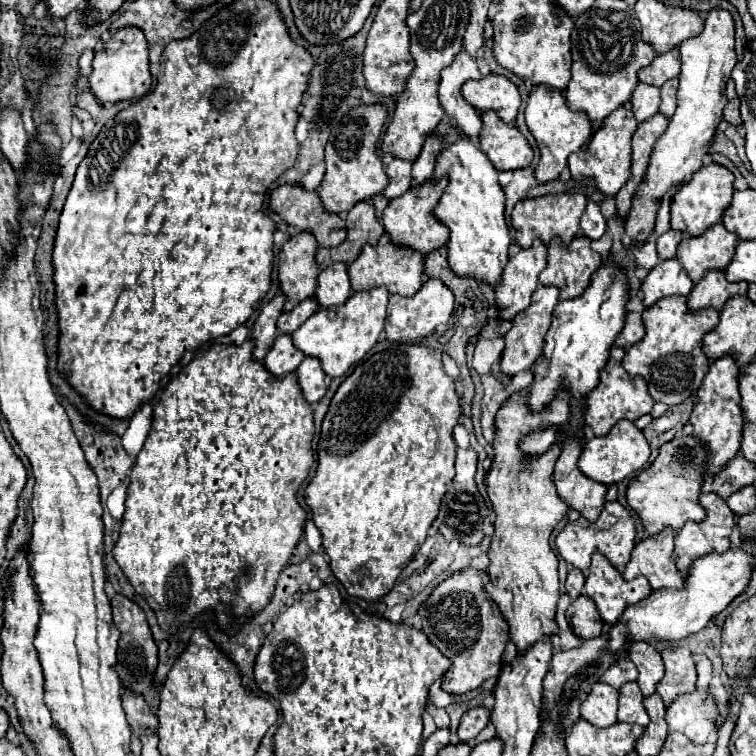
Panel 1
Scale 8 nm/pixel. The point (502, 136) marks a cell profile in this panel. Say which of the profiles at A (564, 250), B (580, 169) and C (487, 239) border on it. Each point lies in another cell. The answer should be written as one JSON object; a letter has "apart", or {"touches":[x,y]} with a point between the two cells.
{"A":"apart","B":"apart","C":{"touches":[487,156]}}

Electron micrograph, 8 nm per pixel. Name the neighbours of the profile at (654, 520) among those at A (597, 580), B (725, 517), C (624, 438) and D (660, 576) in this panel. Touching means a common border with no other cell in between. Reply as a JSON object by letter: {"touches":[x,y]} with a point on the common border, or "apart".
{"A":"apart","B":{"touches":[692,520]},"C":{"touches":[637,472]},"D":{"touches":[663,529]}}

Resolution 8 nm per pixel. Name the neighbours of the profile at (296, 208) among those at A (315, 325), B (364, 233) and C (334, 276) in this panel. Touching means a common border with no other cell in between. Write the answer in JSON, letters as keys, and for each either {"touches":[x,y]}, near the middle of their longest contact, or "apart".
{"A":"apart","B":{"touches":[342,242]},"C":"apart"}

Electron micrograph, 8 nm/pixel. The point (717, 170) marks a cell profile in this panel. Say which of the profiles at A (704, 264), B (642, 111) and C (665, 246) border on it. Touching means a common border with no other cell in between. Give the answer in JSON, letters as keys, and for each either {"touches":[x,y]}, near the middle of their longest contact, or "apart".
{"A":{"touches":[704,232]},"B":"apart","C":{"touches":[678,231]}}

